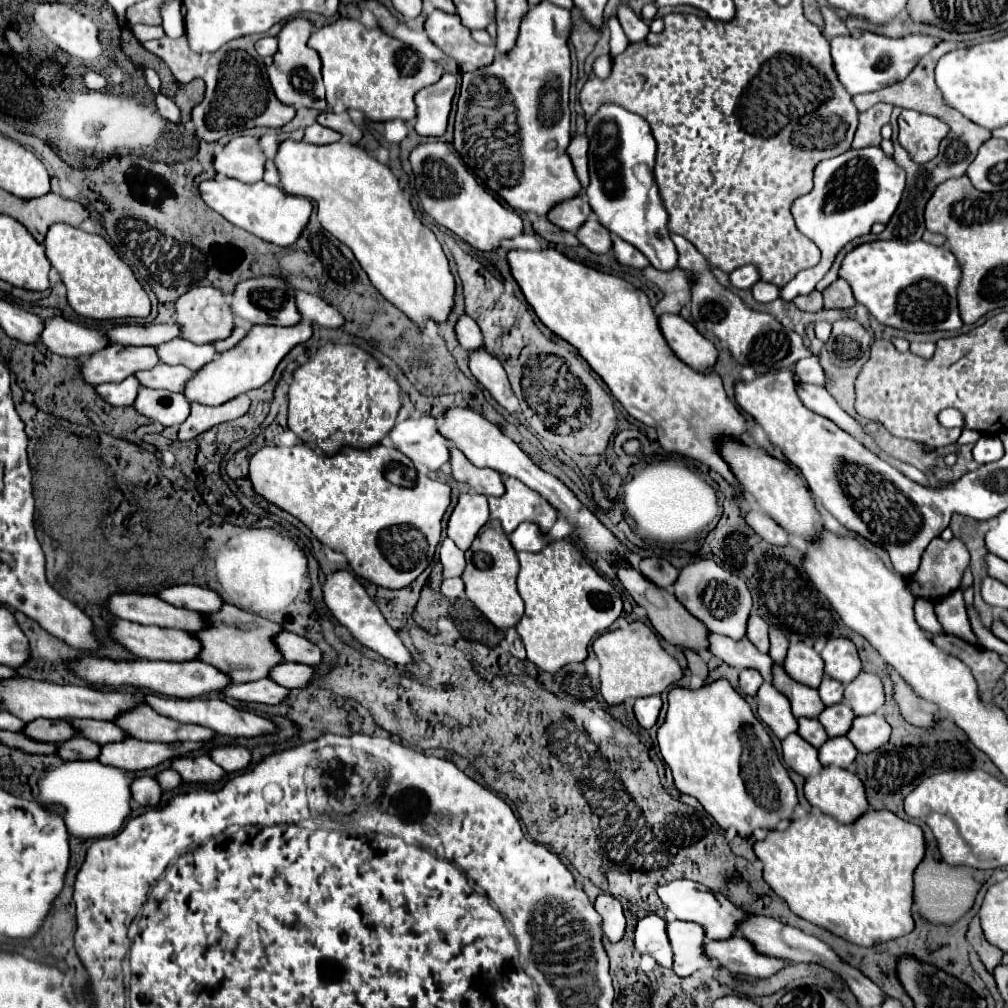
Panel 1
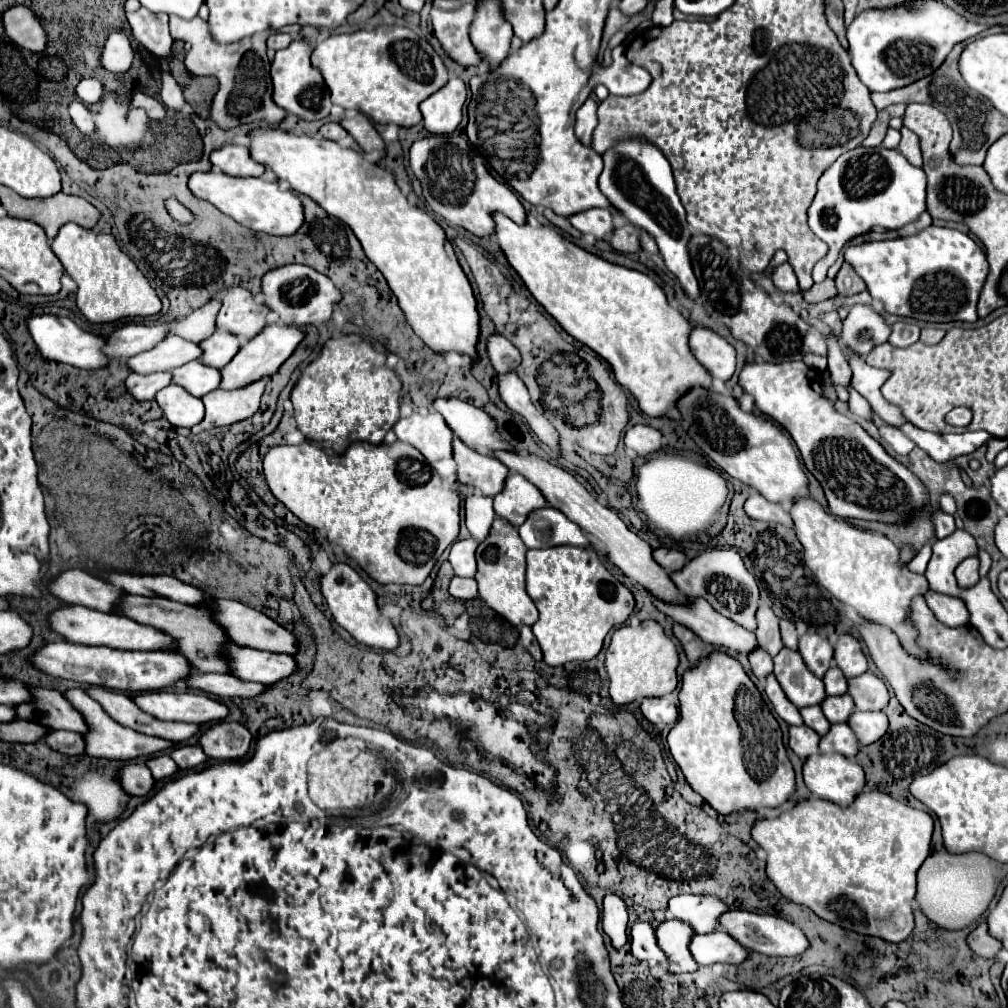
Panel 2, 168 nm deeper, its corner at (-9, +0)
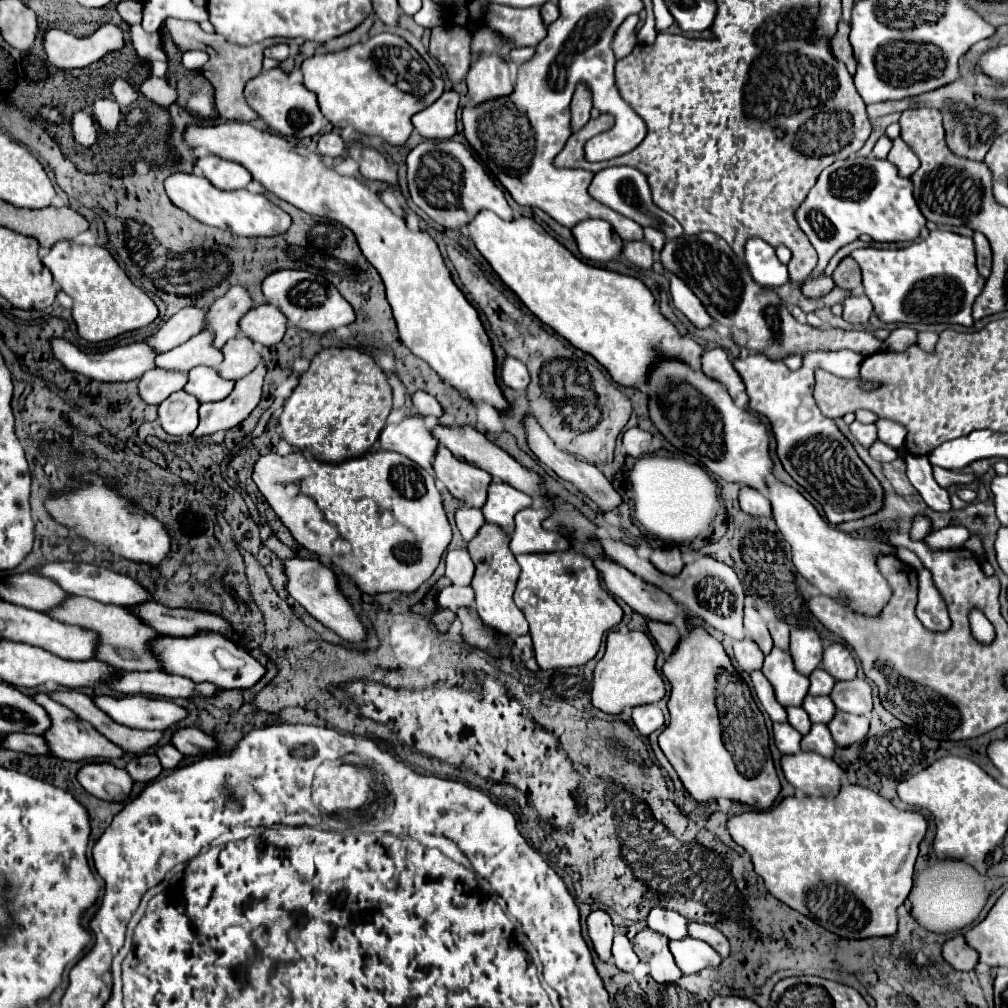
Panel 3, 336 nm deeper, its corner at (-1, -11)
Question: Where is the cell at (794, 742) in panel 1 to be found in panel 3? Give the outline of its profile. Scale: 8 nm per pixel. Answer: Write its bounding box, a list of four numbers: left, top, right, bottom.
[773,724,801,754]

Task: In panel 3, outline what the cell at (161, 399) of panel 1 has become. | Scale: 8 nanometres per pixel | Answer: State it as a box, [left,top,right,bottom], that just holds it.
[159,390,199,436]

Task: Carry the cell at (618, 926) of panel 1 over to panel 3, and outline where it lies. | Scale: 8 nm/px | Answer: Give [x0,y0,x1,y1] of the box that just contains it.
[587,910,613,960]

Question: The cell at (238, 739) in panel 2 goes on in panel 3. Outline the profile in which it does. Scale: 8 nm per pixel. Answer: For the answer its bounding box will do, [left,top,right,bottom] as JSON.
[171,728,217,756]

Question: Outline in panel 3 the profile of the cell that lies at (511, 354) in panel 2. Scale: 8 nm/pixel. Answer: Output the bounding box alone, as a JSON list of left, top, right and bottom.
[501,356,531,390]

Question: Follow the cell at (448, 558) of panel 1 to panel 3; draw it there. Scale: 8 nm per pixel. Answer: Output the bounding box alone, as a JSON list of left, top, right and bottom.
[445,548,475,586]

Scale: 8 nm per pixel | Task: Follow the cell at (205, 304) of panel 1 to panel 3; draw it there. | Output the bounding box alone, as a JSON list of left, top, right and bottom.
[241,304,287,346]

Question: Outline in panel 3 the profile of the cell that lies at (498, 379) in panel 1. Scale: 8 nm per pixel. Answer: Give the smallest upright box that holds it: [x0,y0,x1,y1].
[525,416,623,512]

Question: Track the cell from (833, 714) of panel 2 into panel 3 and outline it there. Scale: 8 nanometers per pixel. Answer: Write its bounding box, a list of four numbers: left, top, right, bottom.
[803,696,835,724]

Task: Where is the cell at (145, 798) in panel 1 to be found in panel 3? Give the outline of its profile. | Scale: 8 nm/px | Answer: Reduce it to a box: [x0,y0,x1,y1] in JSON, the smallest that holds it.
[77,762,133,802]

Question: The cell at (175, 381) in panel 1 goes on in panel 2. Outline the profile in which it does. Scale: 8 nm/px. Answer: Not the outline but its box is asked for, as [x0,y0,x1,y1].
[169,361,221,397]

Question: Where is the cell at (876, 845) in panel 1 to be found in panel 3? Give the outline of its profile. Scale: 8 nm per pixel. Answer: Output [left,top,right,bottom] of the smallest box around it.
[727,784,927,938]

